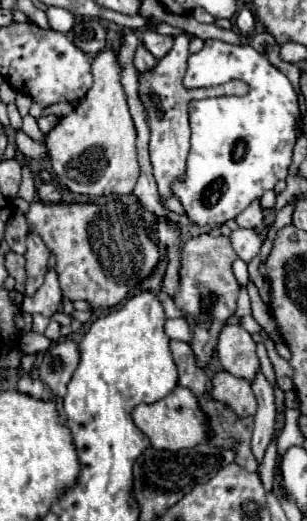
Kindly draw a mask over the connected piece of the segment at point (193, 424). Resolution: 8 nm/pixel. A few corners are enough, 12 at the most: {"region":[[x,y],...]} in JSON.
{"region":[[179,385],[157,403],[139,403],[133,421],[155,449],[205,441],[205,417]]}

